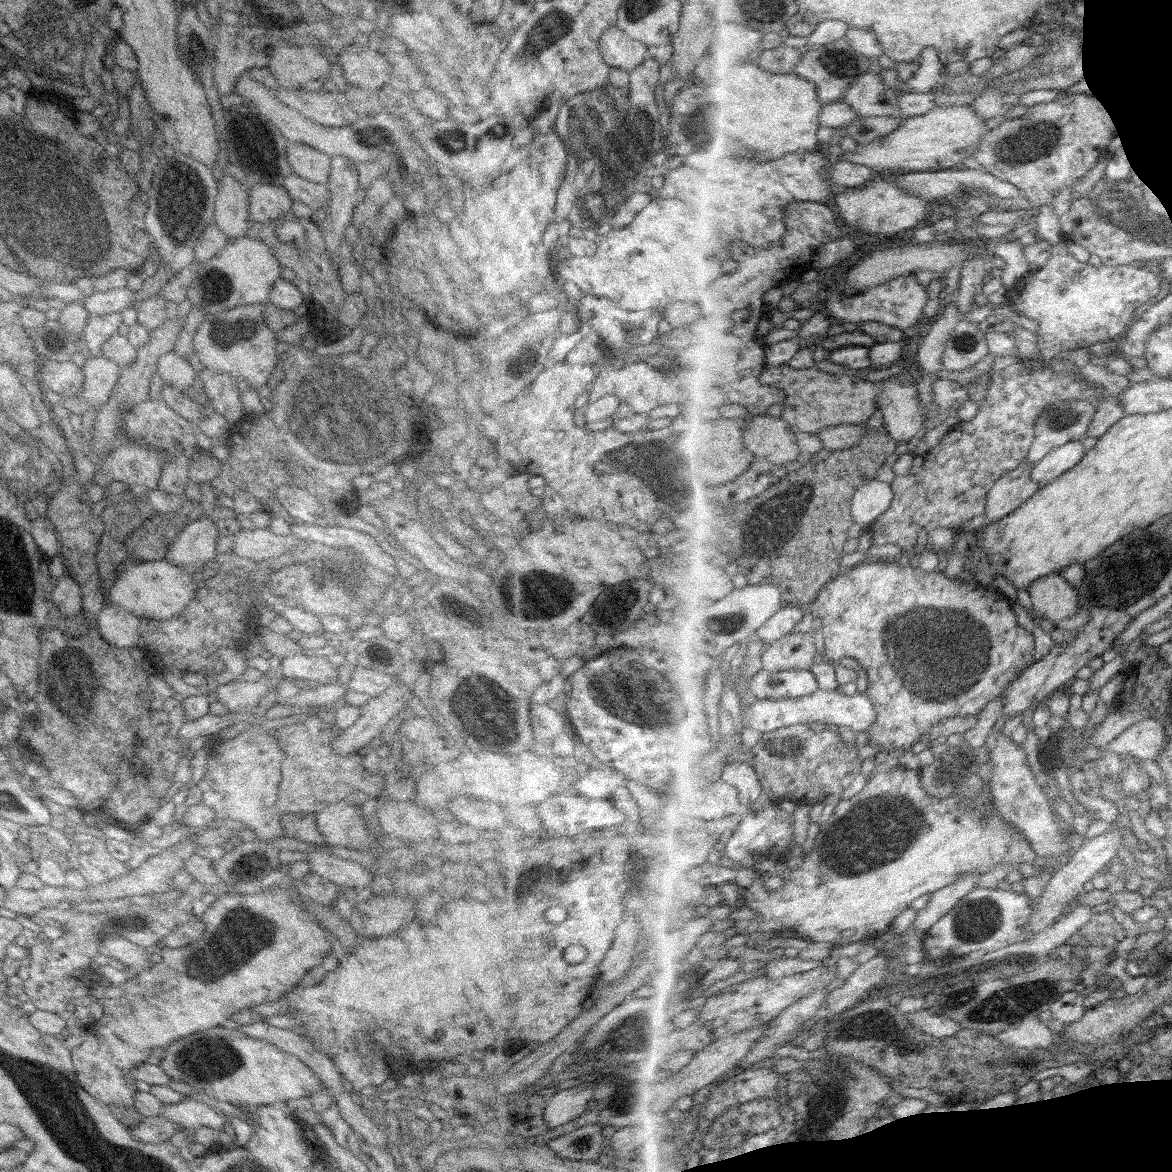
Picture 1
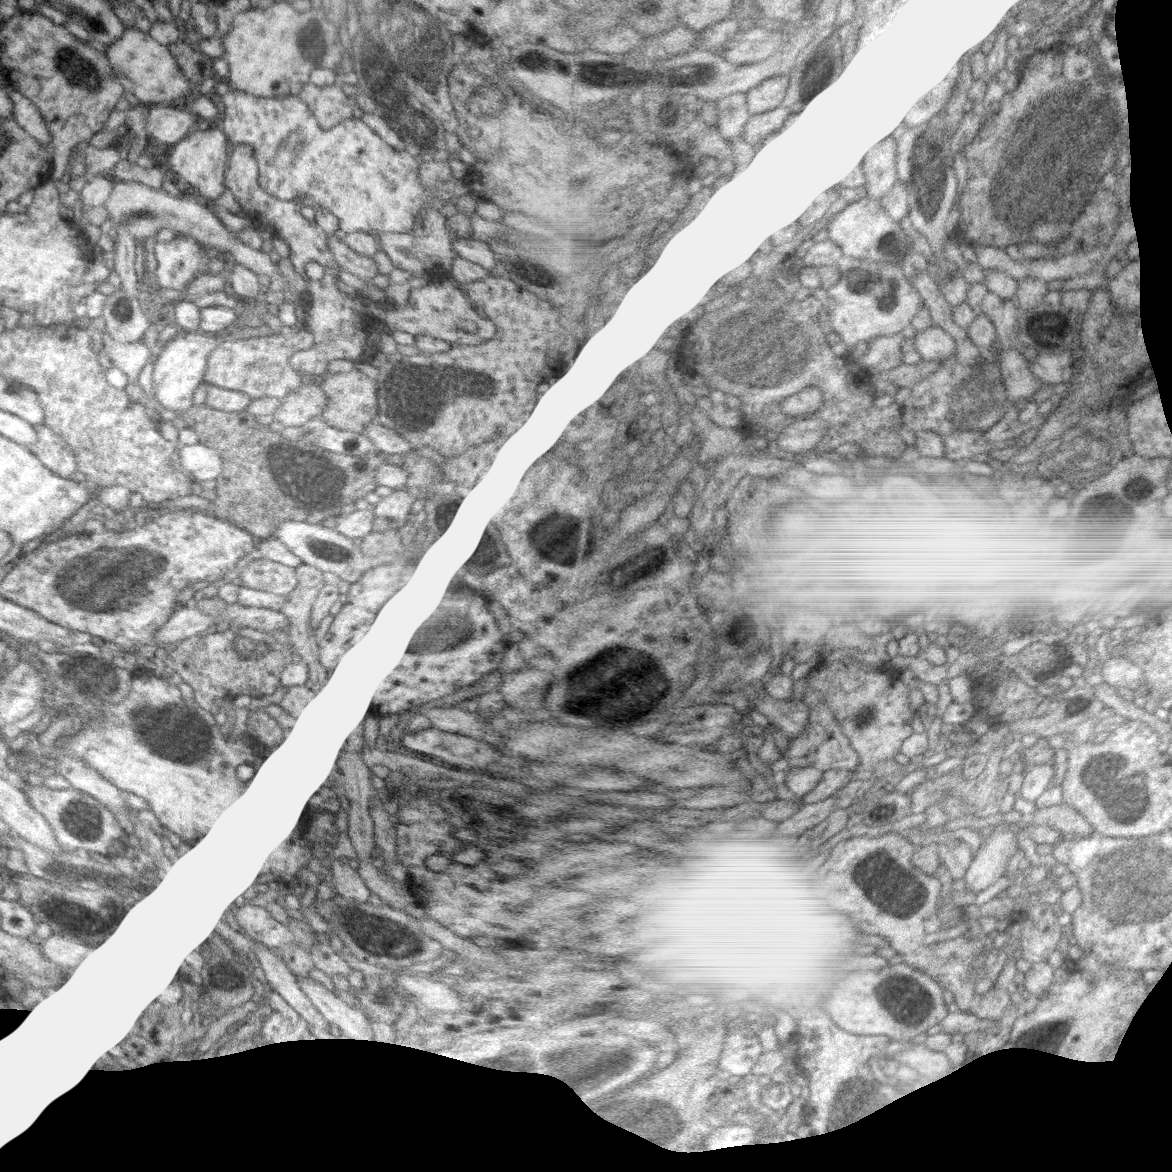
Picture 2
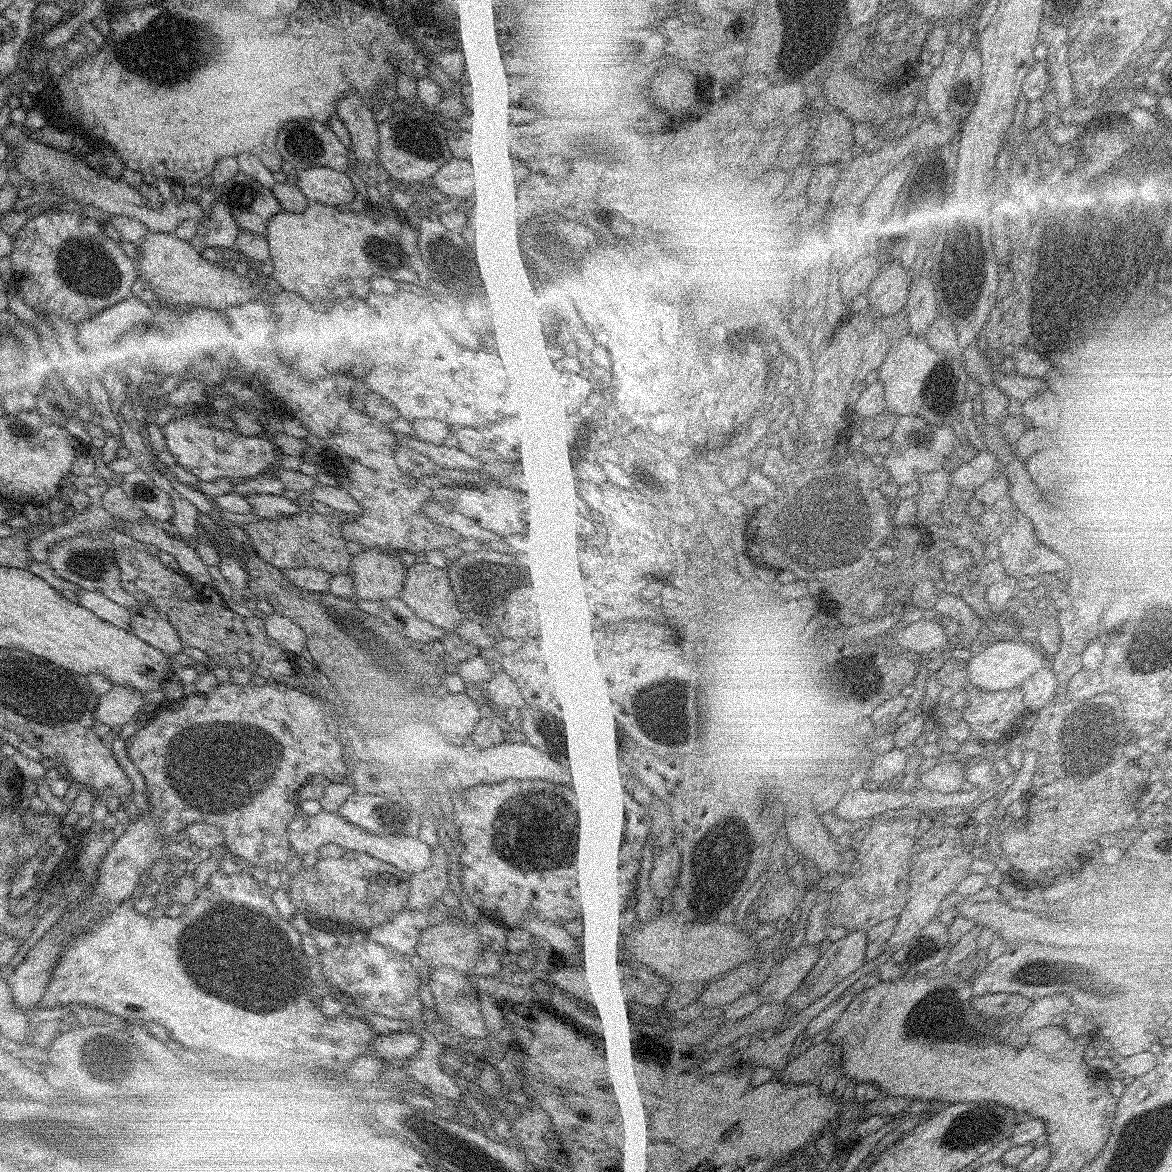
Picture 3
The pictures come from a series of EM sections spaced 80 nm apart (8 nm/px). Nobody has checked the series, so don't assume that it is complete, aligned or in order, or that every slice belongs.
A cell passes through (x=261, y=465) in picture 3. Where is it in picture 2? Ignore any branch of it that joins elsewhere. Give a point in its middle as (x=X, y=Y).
(x=178, y=261)

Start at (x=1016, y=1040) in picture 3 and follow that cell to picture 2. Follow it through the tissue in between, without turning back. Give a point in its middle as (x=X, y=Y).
(x=991, y=861)

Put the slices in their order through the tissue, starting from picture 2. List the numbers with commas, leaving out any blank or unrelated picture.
2, 1, 3

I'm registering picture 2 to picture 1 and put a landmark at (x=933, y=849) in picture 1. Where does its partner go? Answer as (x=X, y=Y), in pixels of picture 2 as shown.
(x=115, y=746)

